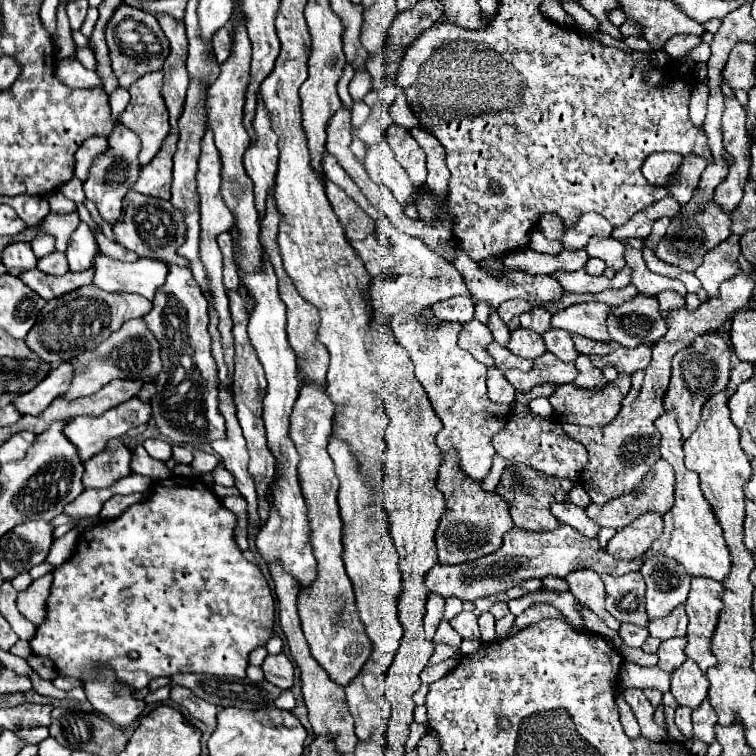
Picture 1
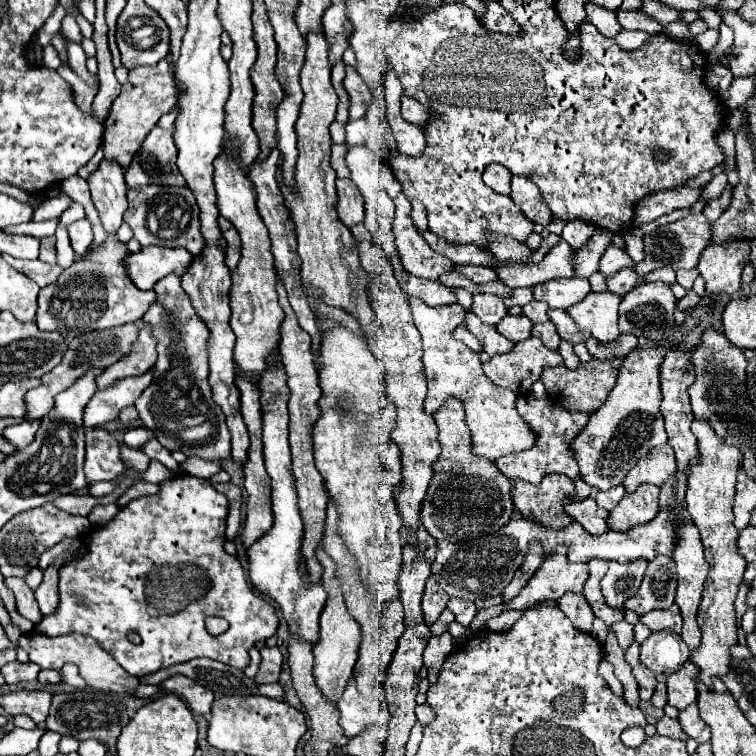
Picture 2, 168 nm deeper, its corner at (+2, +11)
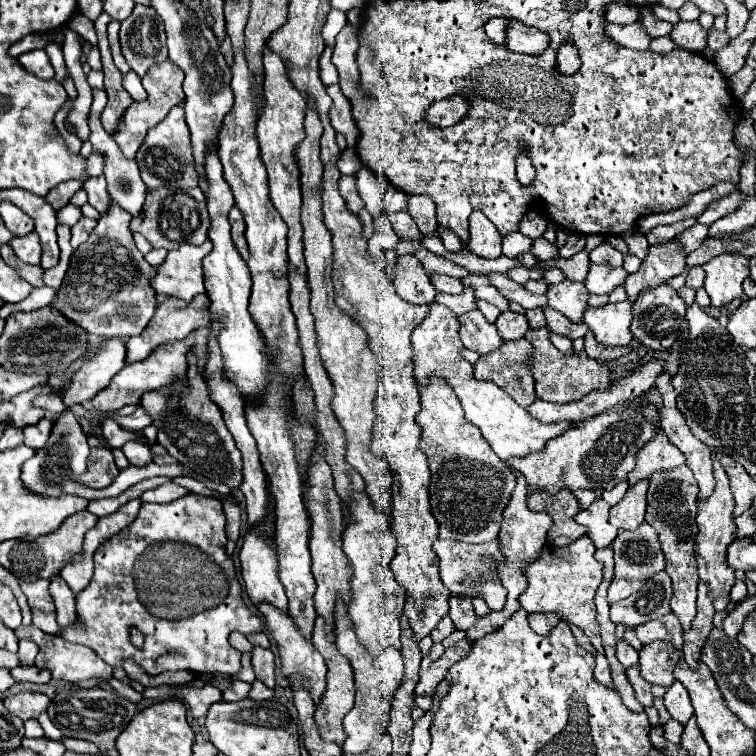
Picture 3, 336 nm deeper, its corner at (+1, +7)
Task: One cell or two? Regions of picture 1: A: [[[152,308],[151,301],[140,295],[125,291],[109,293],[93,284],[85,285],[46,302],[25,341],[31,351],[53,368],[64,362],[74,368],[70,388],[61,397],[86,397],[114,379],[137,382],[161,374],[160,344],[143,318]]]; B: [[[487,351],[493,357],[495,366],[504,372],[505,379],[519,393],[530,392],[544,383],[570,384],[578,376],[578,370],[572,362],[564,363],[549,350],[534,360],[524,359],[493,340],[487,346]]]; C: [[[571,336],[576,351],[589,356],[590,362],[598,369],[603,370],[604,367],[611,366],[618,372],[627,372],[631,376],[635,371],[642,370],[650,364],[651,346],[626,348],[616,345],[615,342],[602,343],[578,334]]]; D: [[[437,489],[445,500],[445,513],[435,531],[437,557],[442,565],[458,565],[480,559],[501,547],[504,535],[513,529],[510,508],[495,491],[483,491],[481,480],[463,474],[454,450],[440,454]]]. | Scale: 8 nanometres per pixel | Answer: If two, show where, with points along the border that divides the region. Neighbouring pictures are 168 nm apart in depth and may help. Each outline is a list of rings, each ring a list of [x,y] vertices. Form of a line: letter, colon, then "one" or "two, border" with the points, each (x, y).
A: two, border (142, 318), (132, 318), (124, 322), (93, 349), (84, 349), (71, 357), (67, 362)
B: two, border (533, 360), (528, 370), (508, 368), (504, 372)
C: two, border (616, 345), (605, 355), (592, 354), (589, 356)
D: one

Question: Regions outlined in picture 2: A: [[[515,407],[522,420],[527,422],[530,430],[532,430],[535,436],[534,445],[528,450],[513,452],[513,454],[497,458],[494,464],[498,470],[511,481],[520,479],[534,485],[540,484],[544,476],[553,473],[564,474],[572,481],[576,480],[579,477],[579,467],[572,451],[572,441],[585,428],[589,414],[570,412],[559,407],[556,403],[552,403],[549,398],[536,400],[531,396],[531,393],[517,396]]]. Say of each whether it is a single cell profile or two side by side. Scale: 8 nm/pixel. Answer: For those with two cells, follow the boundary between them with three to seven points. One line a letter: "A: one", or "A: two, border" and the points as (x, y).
A: one

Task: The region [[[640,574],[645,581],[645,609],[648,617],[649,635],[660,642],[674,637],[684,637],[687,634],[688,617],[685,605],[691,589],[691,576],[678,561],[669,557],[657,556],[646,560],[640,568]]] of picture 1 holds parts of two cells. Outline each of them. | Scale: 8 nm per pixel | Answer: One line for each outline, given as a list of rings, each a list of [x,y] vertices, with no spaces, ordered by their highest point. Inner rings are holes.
[[[657,556],[640,568],[645,581],[645,609],[649,621],[666,617],[683,605],[691,589],[691,576],[678,561]]]
[[[685,605],[674,608],[669,615],[649,621],[647,628],[649,635],[660,642],[674,637],[684,637],[687,634],[688,617]]]

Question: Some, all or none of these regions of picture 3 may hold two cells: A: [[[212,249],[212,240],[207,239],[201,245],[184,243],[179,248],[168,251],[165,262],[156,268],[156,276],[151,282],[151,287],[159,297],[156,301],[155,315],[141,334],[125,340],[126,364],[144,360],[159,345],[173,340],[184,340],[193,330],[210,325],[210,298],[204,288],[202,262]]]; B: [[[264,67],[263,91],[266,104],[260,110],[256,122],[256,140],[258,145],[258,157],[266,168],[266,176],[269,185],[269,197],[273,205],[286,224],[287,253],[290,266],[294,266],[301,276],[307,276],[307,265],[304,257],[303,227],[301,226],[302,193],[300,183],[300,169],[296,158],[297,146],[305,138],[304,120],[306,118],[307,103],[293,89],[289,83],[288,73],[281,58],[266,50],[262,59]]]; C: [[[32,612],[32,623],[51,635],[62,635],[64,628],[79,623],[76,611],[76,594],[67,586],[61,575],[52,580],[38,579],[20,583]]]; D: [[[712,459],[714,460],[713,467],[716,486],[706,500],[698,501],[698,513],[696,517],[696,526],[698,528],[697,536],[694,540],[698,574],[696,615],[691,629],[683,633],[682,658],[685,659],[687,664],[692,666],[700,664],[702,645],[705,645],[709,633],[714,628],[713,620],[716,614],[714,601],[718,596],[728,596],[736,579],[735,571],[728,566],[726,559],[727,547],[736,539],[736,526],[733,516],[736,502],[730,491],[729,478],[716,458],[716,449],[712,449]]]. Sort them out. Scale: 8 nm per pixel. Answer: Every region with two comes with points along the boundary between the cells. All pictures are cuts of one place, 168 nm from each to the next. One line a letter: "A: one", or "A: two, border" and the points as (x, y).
A: two, border (205, 293), (199, 293), (189, 301), (173, 296), (161, 295), (159, 297)
B: one
C: two, border (50, 581), (48, 589), (55, 607), (55, 619), (62, 629)
D: one

